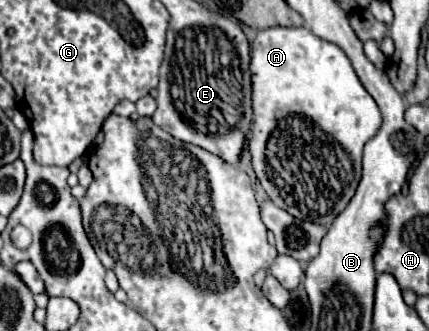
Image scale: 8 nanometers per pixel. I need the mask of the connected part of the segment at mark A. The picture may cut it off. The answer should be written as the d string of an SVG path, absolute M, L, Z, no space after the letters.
M267 28L251 44L251 106L253 124L247 134L251 166L267 196L297 220L331 226L345 210L361 180L361 154L367 140L381 128L381 112L369 92L359 84L345 52L311 34L307 28Z

